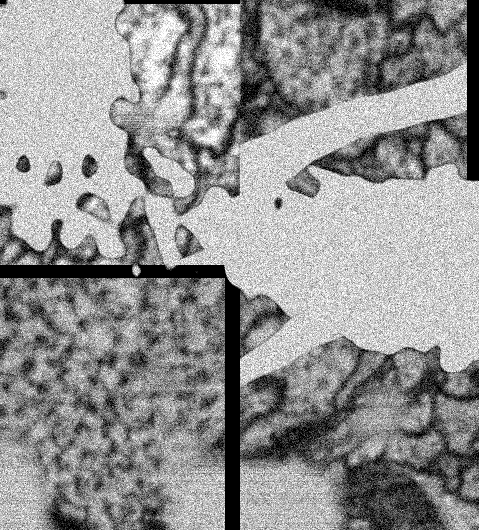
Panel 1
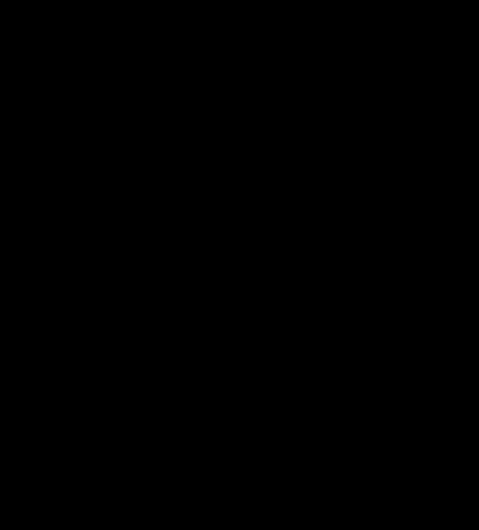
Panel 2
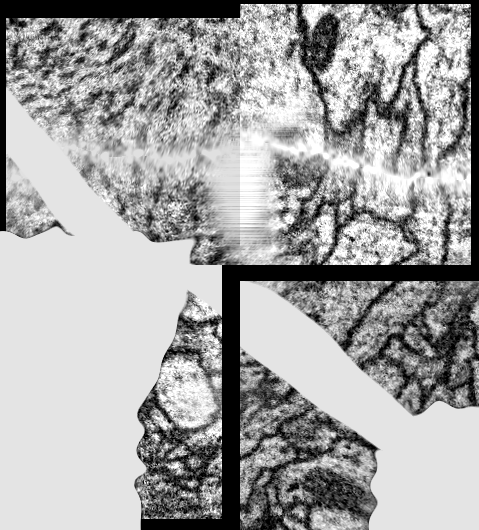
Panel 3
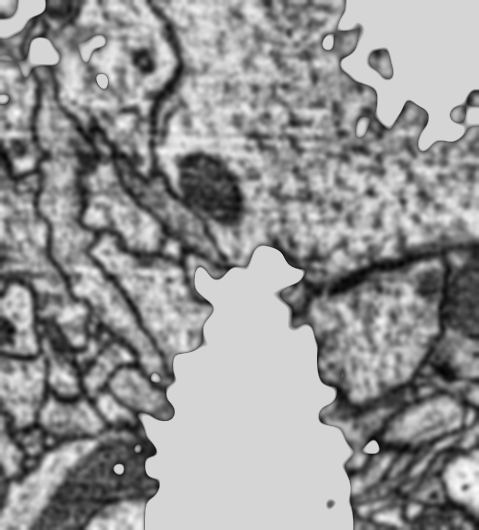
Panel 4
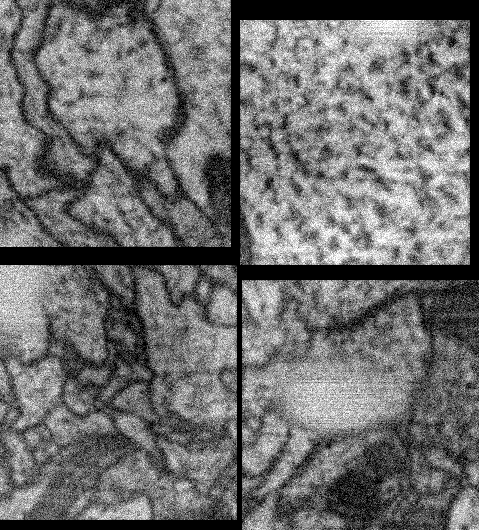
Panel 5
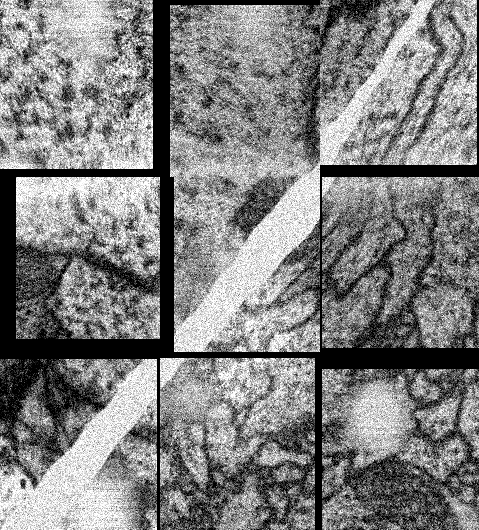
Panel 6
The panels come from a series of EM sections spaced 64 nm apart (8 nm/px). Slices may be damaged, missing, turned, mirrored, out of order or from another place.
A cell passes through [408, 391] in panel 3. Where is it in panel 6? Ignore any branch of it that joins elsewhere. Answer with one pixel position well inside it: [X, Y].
[368, 455]

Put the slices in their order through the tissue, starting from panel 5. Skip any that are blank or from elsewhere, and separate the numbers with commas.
5, 6, 1, 4, 3

